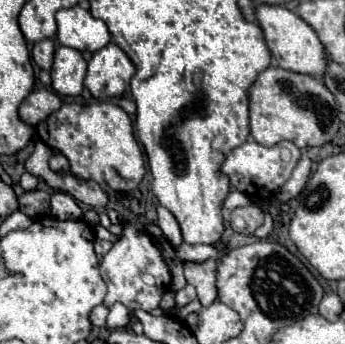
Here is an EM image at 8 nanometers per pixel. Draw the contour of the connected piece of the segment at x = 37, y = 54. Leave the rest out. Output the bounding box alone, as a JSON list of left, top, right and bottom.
[31,39,55,71]

